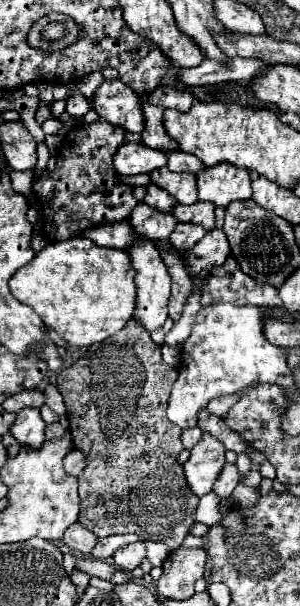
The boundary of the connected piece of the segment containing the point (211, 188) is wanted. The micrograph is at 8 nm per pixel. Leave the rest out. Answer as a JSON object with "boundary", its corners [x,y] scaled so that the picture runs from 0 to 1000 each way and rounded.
{"boundary":[[[730,269],[717,276],[683,276],[657,289],[663,332],[697,332],[757,342],[777,332],[837,328],[837,289],[817,279],[770,276],[763,269]]]}

